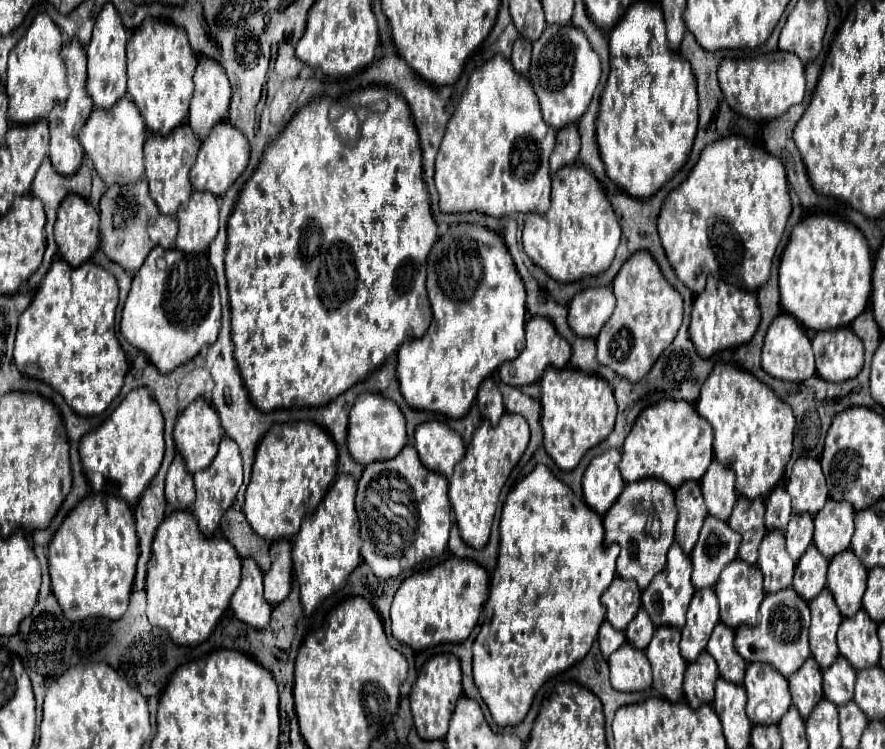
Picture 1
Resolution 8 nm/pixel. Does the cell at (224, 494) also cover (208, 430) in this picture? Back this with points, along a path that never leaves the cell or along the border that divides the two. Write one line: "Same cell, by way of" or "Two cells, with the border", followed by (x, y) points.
Two cells, with the border (194, 475), (211, 465), (218, 452), (221, 438), (224, 435)

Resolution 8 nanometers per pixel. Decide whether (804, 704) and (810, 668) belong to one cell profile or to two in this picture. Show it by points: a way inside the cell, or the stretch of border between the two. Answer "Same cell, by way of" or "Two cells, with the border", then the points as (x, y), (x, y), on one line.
Same cell, by way of (805, 703), (811, 692)

